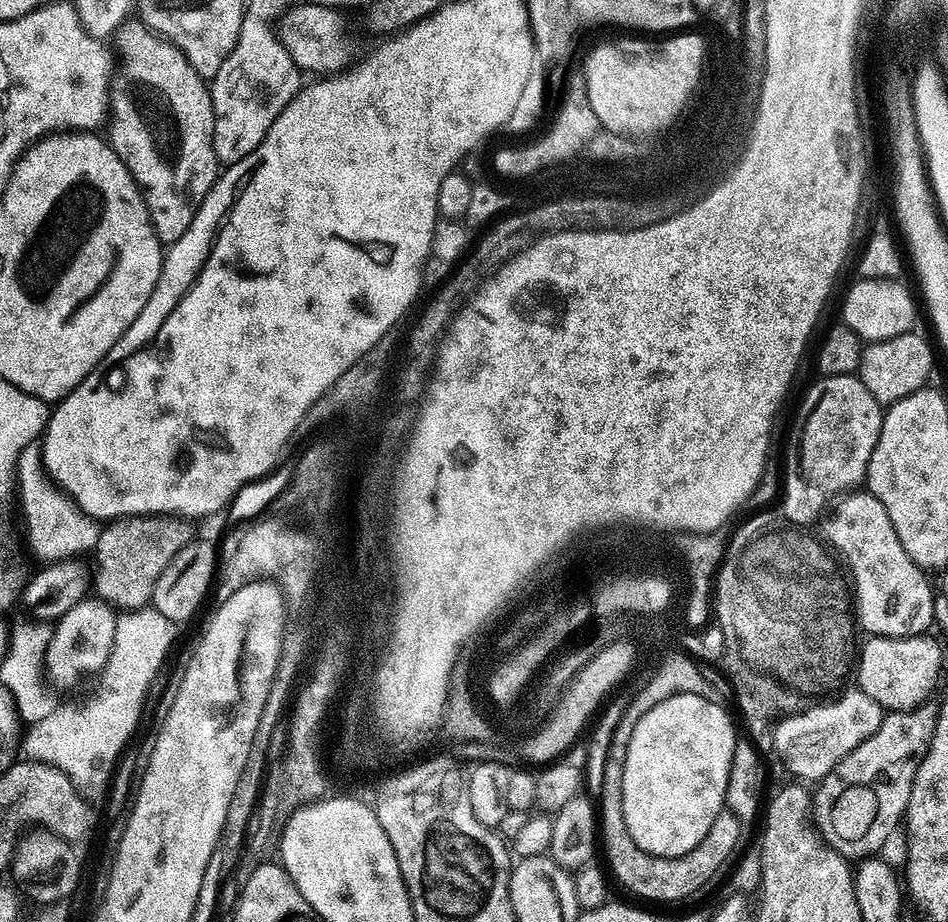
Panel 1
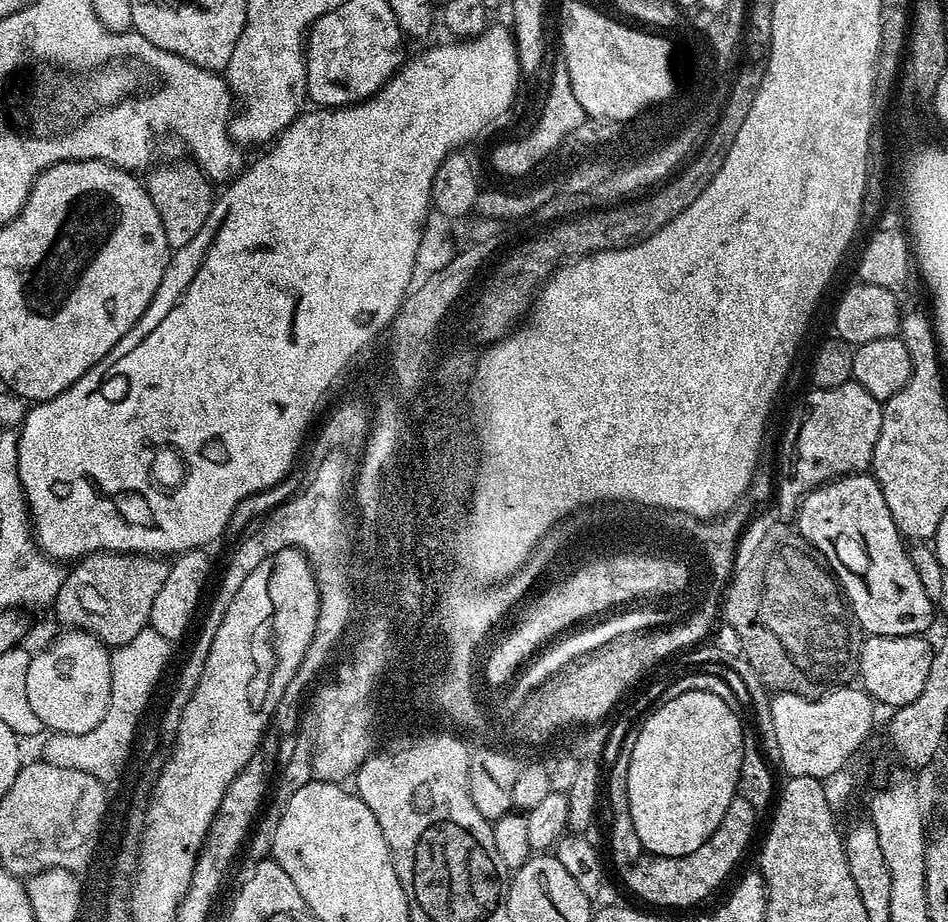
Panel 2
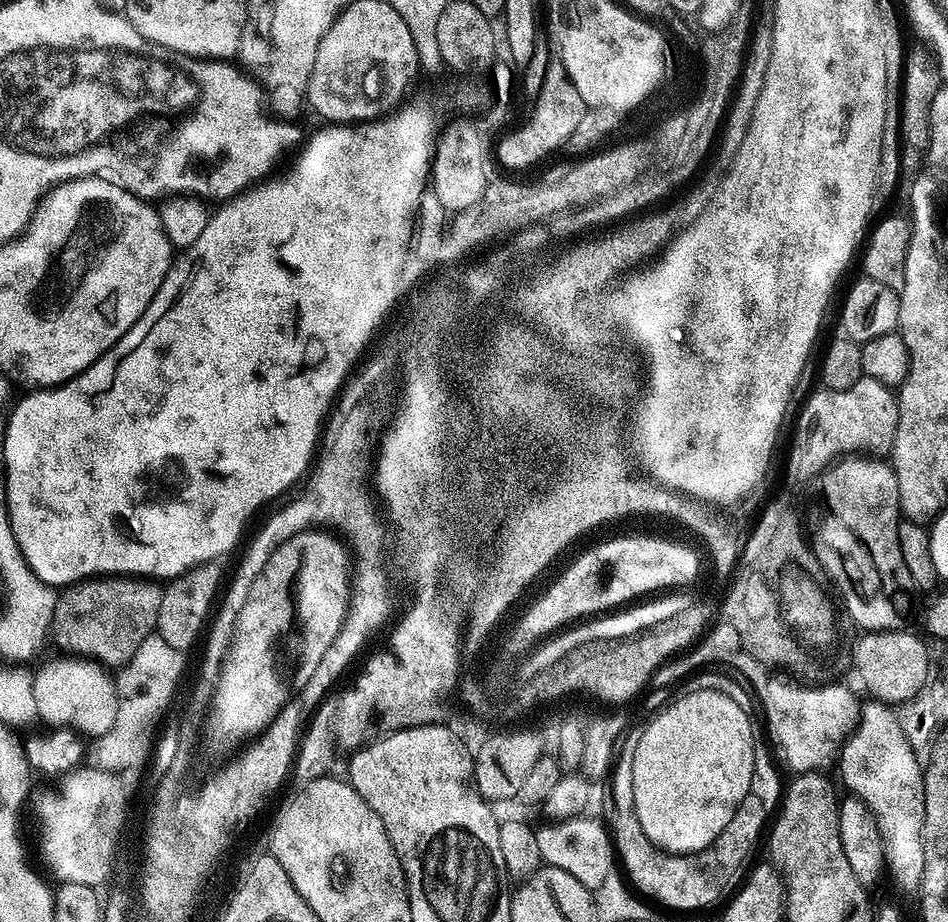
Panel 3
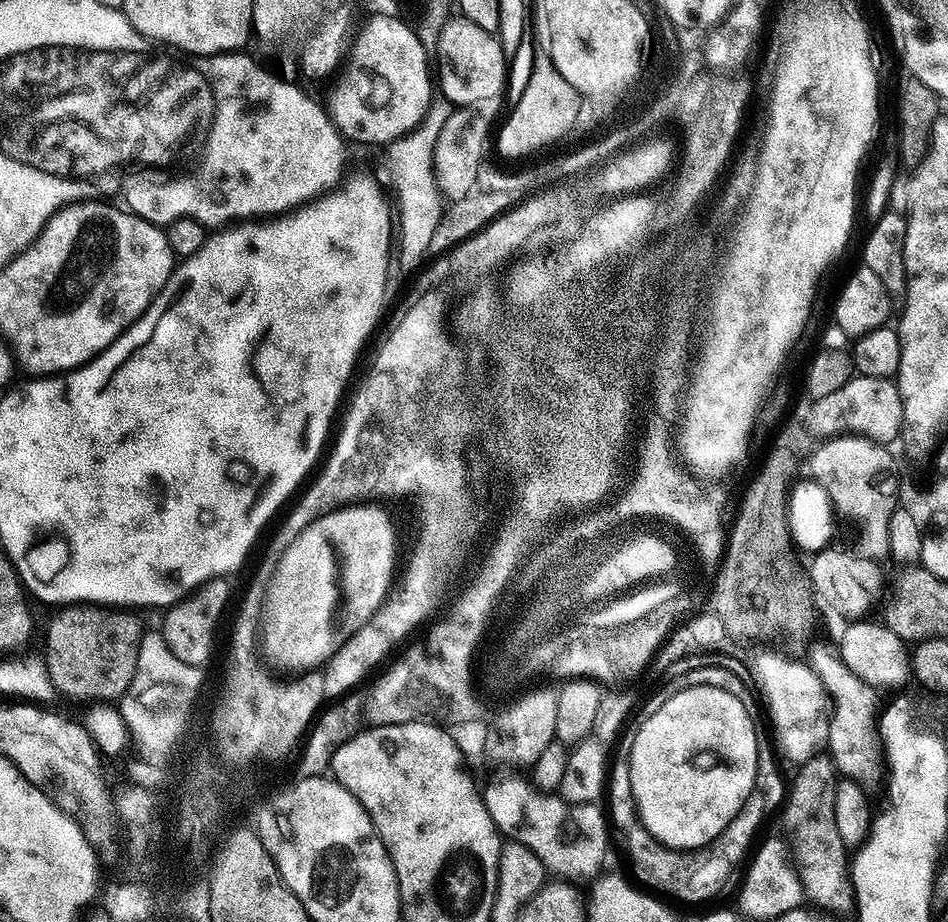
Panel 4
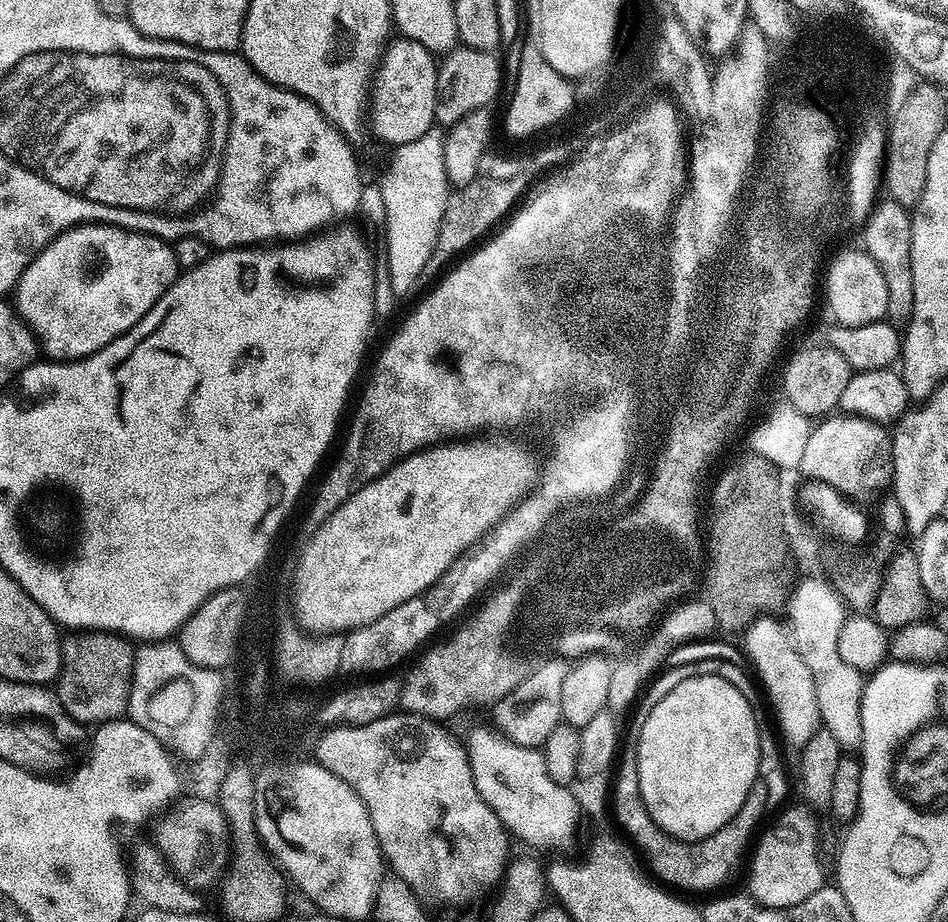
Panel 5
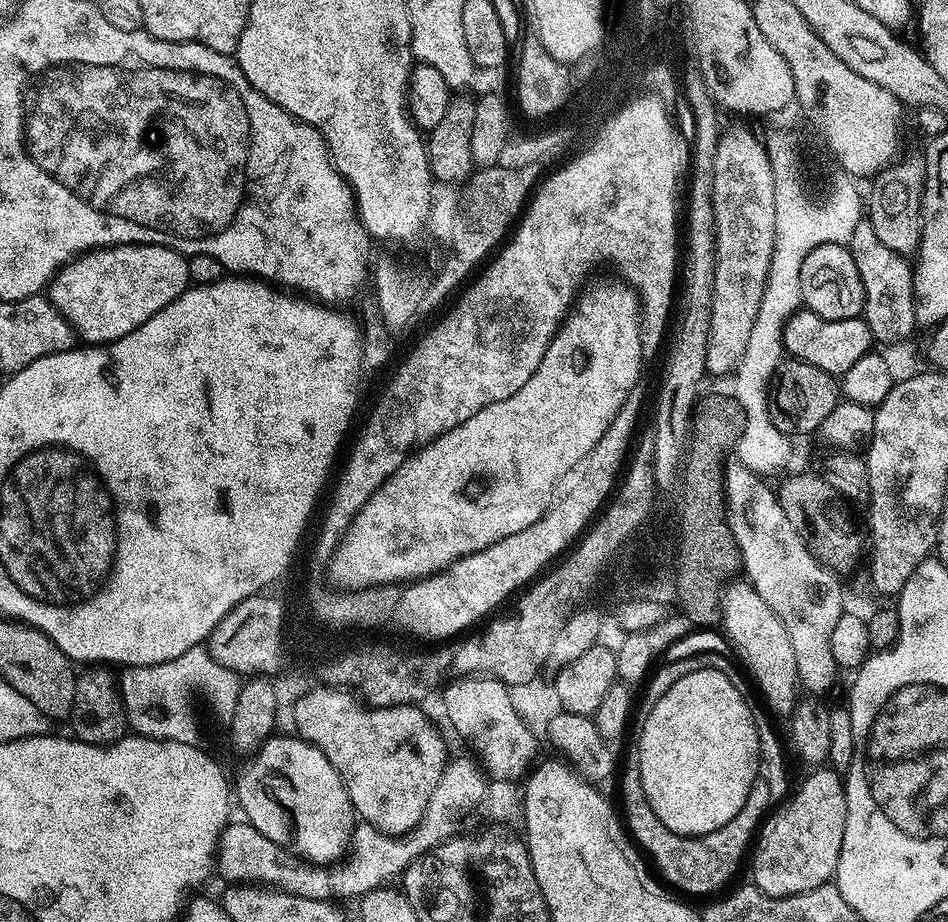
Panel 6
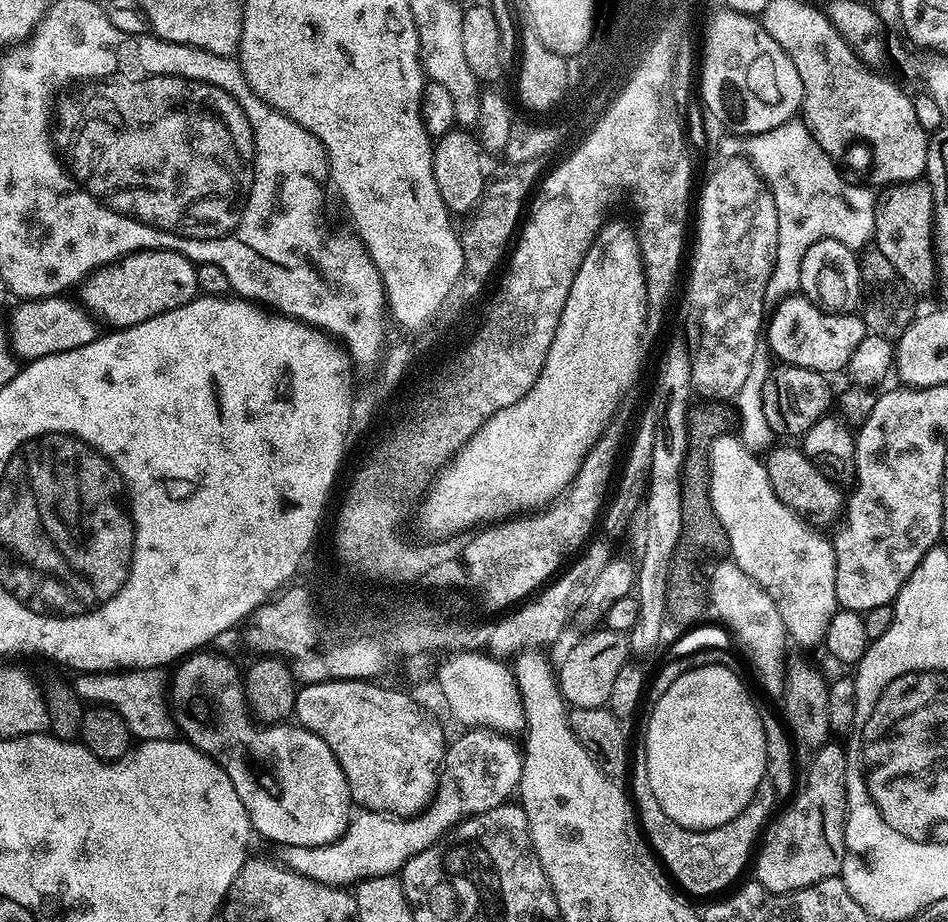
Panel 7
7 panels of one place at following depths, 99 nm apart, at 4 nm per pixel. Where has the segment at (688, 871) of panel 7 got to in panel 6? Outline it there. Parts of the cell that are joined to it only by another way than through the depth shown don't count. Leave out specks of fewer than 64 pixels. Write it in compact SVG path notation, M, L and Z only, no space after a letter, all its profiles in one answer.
M632 742L632 745L629 746L626 752L622 784L620 786L620 798L622 800L622 806L620 805L622 820L633 843L638 845L647 855L649 852L661 876L668 883L688 894L708 894L722 887L733 876L734 872L739 870L740 863L743 860L745 863L746 853L749 851L762 821L769 815L770 809L774 804L770 794L770 786L766 786L764 780L757 778L750 786L750 794L746 794L746 802L742 806L742 810L738 810L738 814L734 814L734 818L730 822L726 822L726 826L722 826L705 836L674 834L672 830L667 829L659 821L658 814L654 814L653 807L650 806L649 800L646 798L645 791L642 788L640 745L636 742Z

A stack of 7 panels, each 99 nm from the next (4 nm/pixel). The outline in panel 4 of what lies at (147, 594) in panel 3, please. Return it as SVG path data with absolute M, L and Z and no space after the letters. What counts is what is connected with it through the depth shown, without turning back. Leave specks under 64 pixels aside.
M64 606L48 624L48 633L44 636L43 663L52 680L52 687L68 700L81 700L85 706L96 706L101 702L116 702L123 696L125 690L136 673L138 666L138 650L142 627L126 610L107 610L102 606Z

